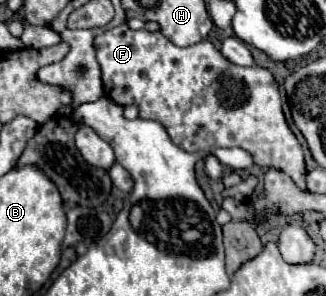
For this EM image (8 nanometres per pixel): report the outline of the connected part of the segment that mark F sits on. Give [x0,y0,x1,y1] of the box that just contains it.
[93,24,307,188]

